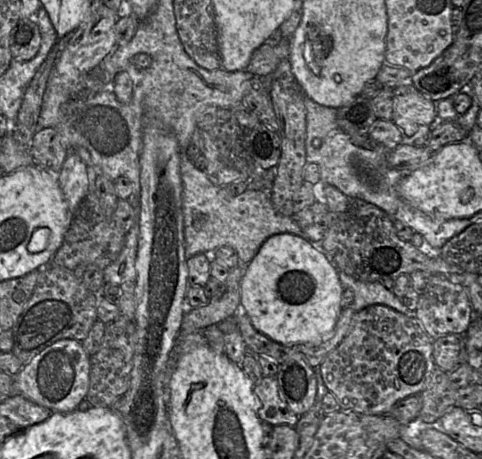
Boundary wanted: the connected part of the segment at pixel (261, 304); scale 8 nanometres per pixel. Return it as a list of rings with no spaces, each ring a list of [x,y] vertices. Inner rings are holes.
[[[281,233],[269,237],[244,267],[240,286],[241,310],[256,330],[285,346],[319,346],[333,336],[342,311],[343,285],[338,271],[312,243]]]

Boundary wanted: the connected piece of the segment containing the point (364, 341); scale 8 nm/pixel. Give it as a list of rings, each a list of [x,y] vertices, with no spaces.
[[[380,304],[370,305],[355,312],[343,340],[319,365],[323,382],[329,392],[336,397],[340,411],[371,415],[389,415],[396,402],[412,395],[419,395],[434,367],[432,340],[416,318]]]

